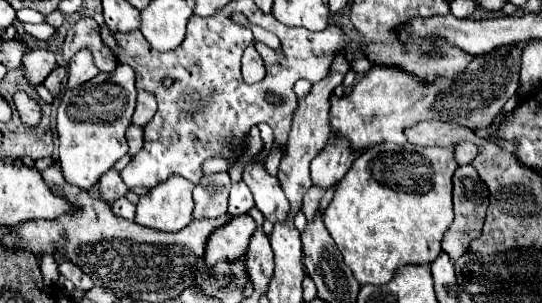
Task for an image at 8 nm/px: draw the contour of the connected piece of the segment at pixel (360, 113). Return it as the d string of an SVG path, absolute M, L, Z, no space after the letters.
M501 47L491 53L477 55L469 67L459 73L459 79L451 83L447 79L421 83L417 77L395 67L371 67L369 73L365 73L365 77L353 85L349 95L339 99L335 95L331 97L331 133L335 137L345 137L353 145L353 151L359 153L361 149L383 141L395 145L407 143L403 133L405 127L431 119L433 115L455 115L455 119L459 117L459 125L479 131L487 127L501 107L515 95L519 87L519 61L521 47Z

